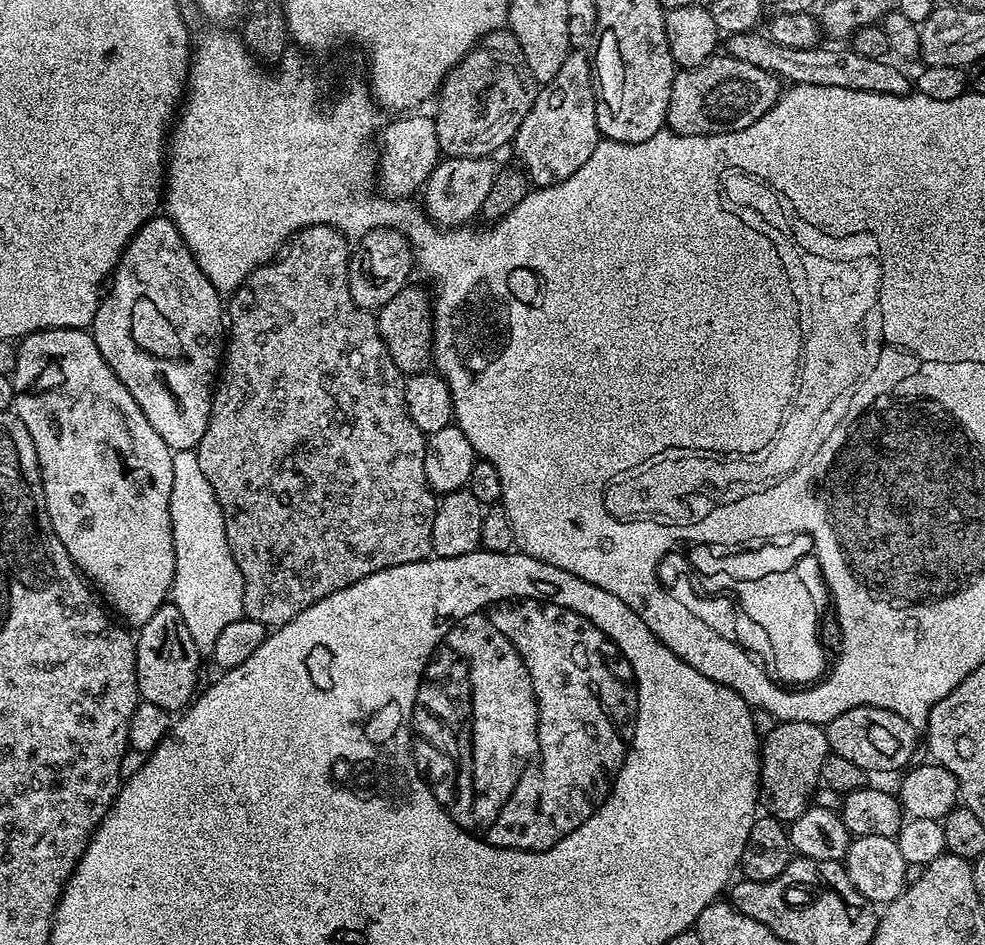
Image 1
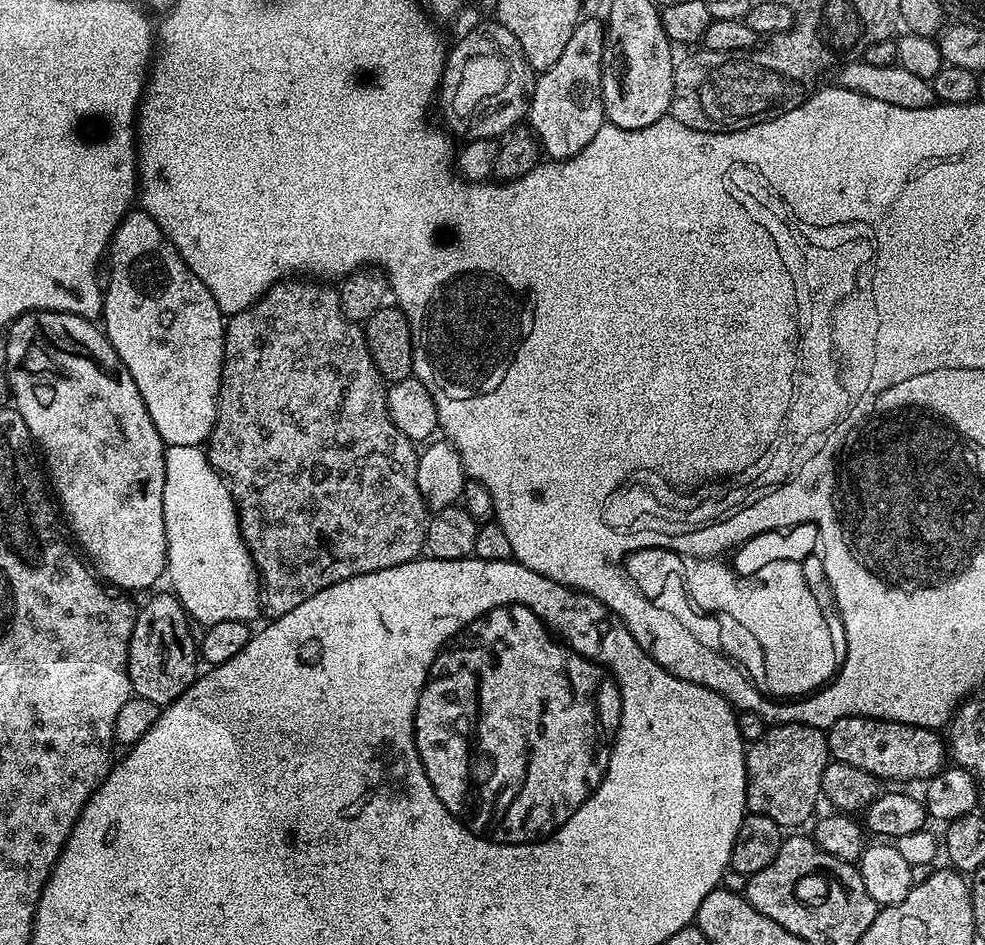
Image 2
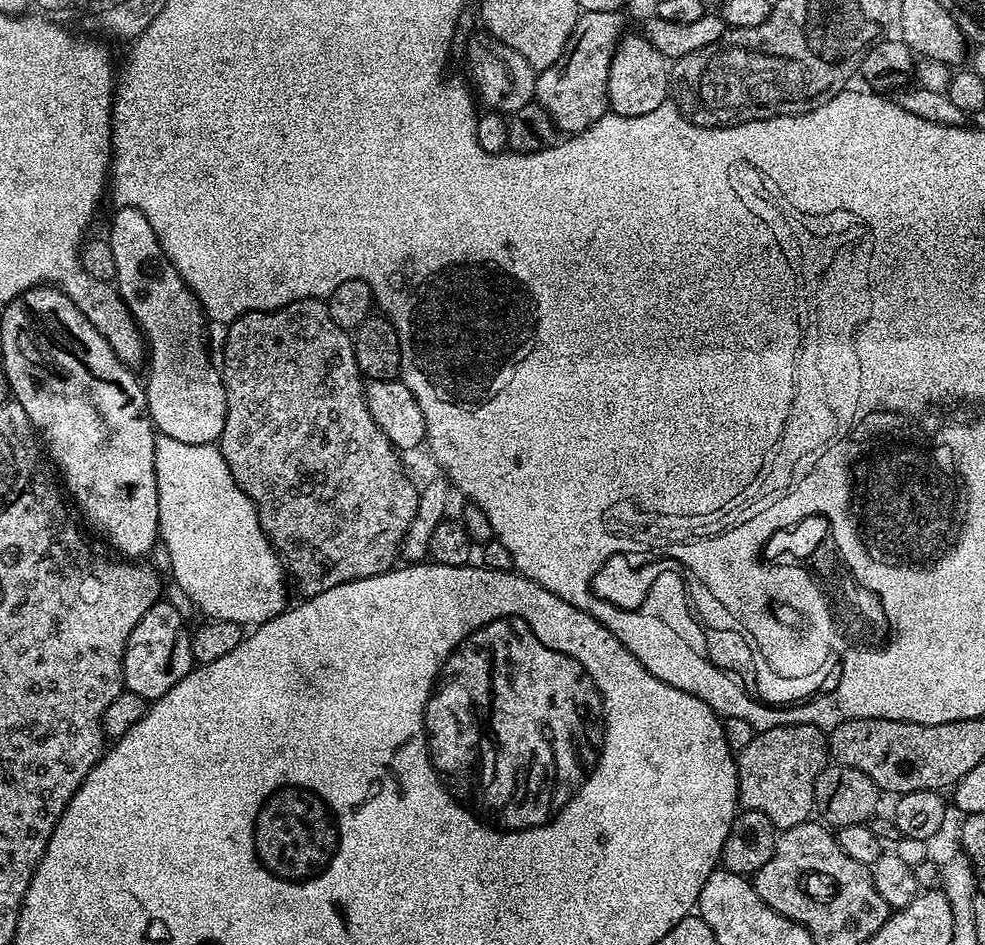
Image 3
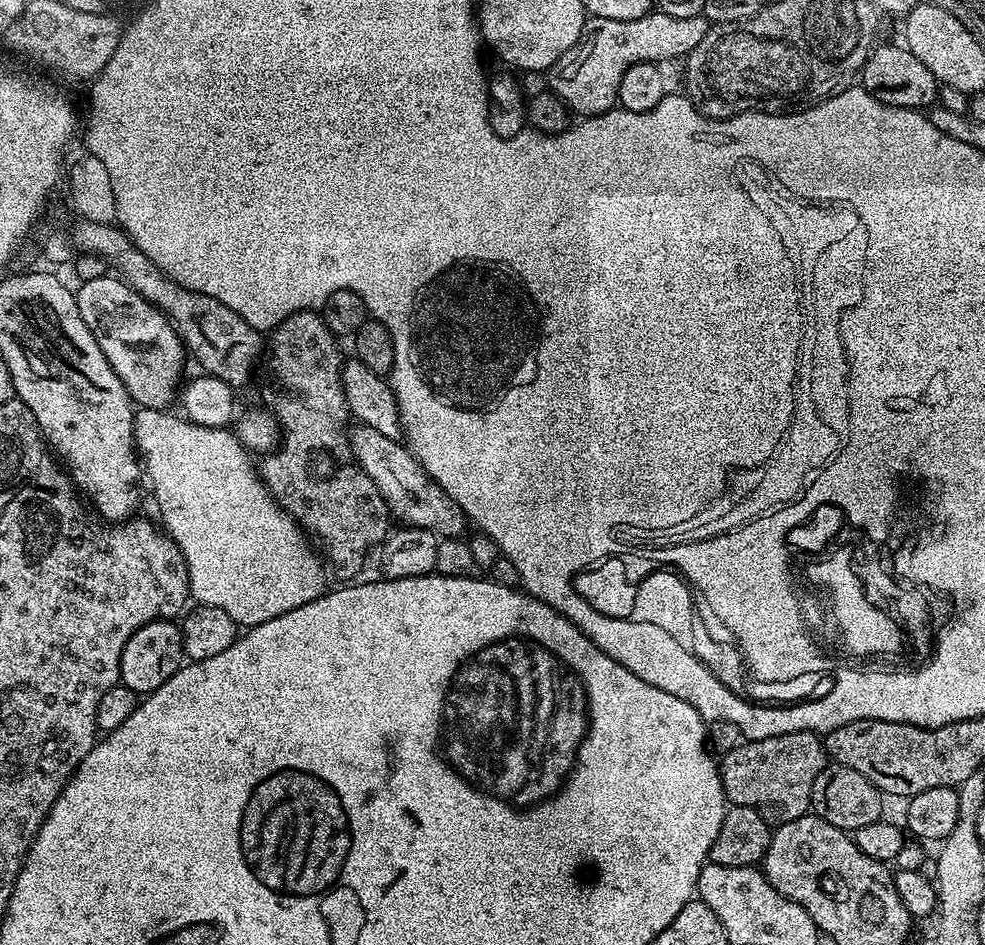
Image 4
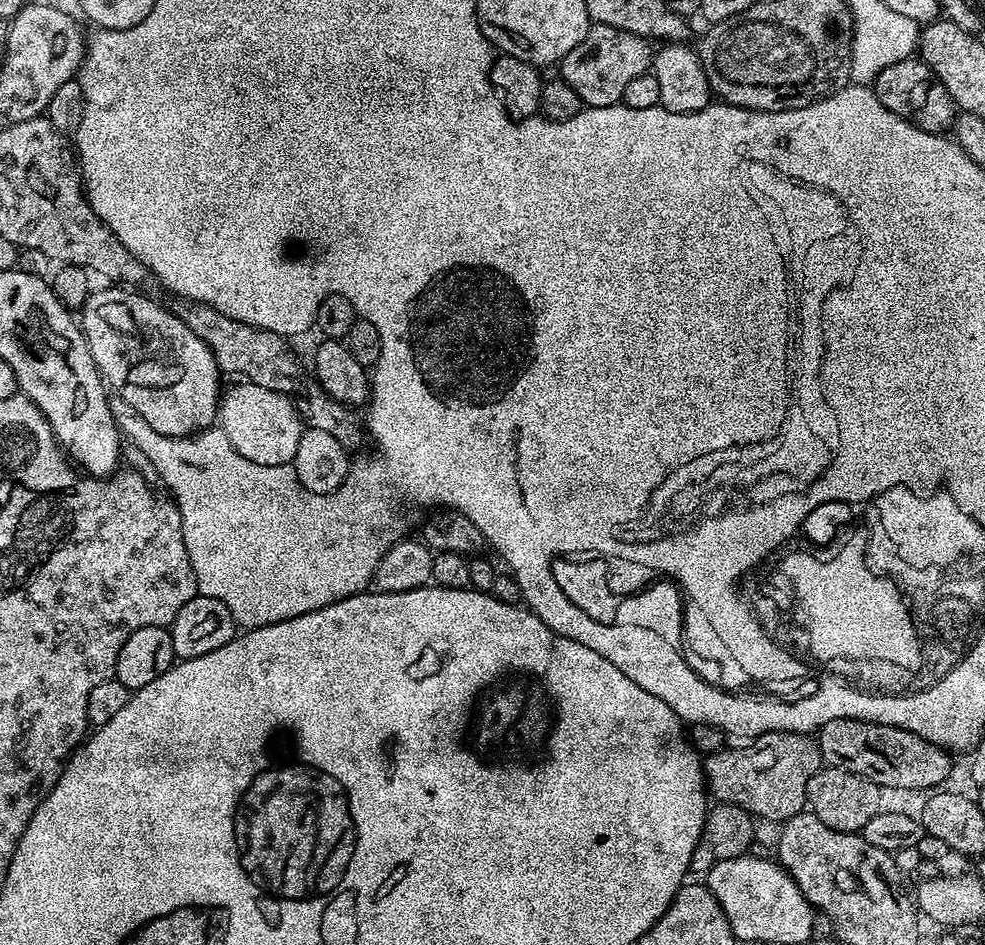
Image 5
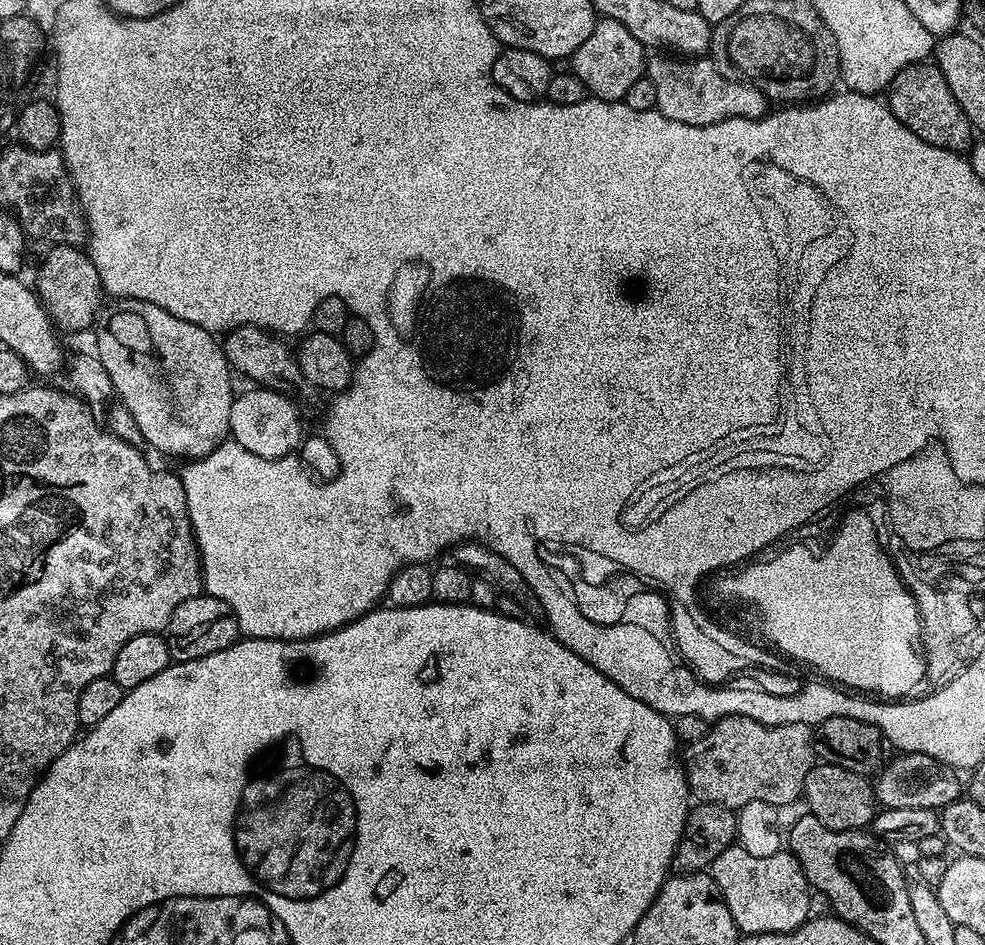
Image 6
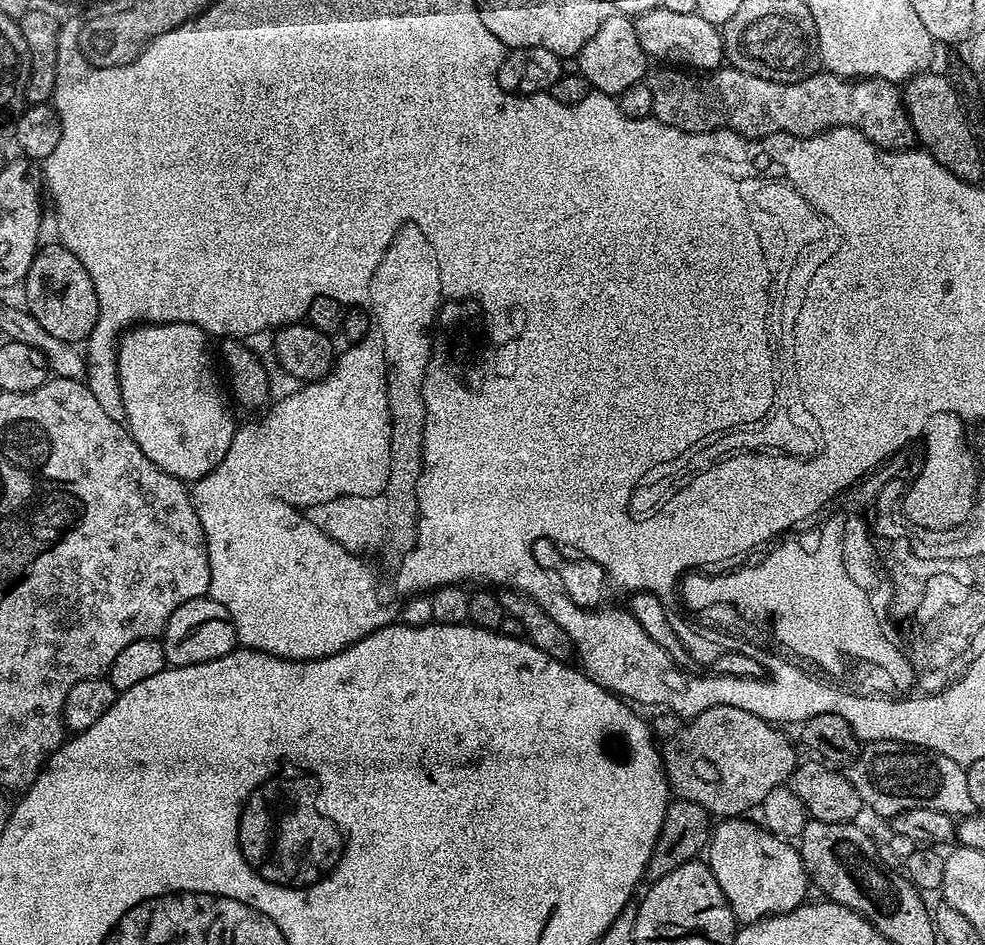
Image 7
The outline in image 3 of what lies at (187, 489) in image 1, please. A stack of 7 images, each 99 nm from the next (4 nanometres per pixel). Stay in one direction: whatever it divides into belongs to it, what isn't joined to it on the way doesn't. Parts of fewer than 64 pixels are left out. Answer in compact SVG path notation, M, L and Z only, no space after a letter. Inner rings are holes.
M157 435L153 448L158 486L158 536L162 548L164 544L168 551L168 564L177 586L205 612L205 617L214 620L255 626L284 611L289 603L288 588L290 592L284 562L262 530L251 498L234 482L234 474L230 474L230 466L226 466L219 447L178 442L169 436Z

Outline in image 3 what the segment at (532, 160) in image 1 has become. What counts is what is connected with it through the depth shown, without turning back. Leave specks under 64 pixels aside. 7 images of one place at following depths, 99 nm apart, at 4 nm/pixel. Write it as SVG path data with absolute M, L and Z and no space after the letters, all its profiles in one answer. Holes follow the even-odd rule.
M581 11L558 62L554 62L549 68L539 69L535 103L546 109L561 133L578 134L598 122L598 118L602 118L609 111L610 62L626 32L624 15L623 11Z

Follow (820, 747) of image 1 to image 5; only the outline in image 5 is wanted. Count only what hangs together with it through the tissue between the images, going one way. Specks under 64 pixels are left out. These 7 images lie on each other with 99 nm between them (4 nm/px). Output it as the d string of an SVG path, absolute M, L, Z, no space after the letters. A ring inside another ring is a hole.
M767 732L765 736L755 737L751 742L744 742L741 748L730 748L730 746L724 746L718 752L712 752L703 757L702 763L704 765L704 782L710 793L713 801L722 804L733 804L738 806L742 810L751 812L753 817L759 818L760 816L764 820L777 820L777 822L783 822L794 818L799 812L805 811L808 803L808 783L810 778L814 778L814 774L822 766L820 759L820 746L819 743L811 735L802 732Z

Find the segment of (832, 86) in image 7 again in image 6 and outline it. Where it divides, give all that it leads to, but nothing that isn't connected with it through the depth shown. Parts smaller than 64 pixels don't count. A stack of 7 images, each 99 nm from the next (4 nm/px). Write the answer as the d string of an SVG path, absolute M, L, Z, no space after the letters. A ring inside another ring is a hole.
M656 54L647 61L646 74L654 82L654 91L658 93L655 111L666 118L674 118L674 122L686 122L686 126L710 126L714 122L722 122L726 118L754 118L765 115L769 111L770 101L754 86L739 84L723 76L714 66L710 58L673 58L668 54Z

